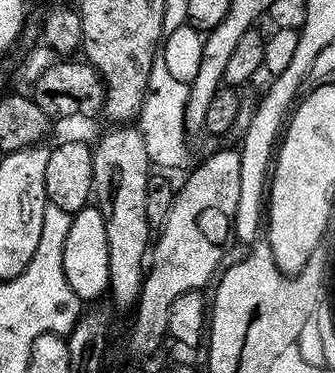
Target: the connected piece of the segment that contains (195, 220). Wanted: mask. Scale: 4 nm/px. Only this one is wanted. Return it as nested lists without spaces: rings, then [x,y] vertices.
[[[237,147],[221,149],[218,153],[211,154],[202,165],[192,166],[193,174],[176,190],[173,206],[167,215],[167,223],[163,232],[158,236],[162,237],[158,241],[156,238],[152,246],[151,264],[145,274],[141,297],[135,306],[137,318],[133,321],[134,329],[129,335],[131,352],[138,353],[141,357],[151,356],[160,347],[161,340],[166,340],[171,319],[171,303],[175,303],[179,295],[192,289],[204,290],[205,284],[209,280],[212,282],[215,274],[222,268],[221,256],[225,253],[225,244],[228,243],[229,237],[231,241],[235,211],[239,207],[240,155],[240,148]]]

